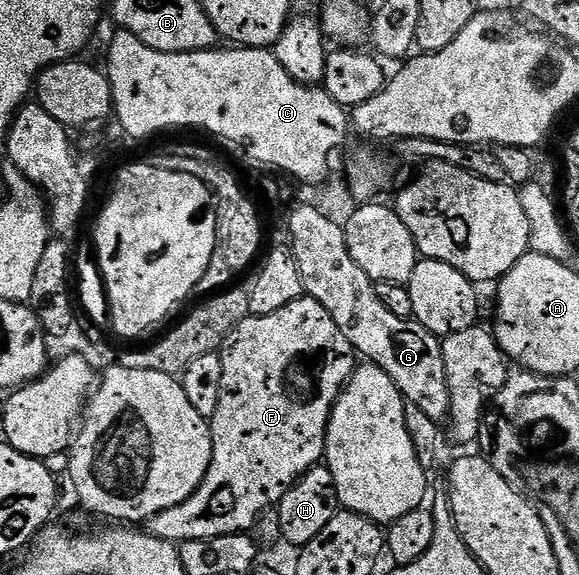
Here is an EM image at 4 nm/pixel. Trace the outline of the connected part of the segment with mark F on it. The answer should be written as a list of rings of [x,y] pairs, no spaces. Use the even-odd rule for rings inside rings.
[[[304,297],[285,305],[277,313],[268,315],[251,315],[241,321],[224,341],[221,348],[223,356],[223,372],[221,373],[221,401],[217,401],[217,413],[213,413],[211,418],[211,440],[213,441],[213,453],[211,454],[211,464],[207,470],[206,477],[201,481],[201,485],[181,505],[173,505],[173,509],[165,509],[157,513],[152,519],[146,520],[145,527],[150,534],[156,535],[158,539],[166,539],[168,543],[176,545],[194,539],[208,539],[209,537],[221,537],[222,535],[237,535],[247,533],[254,528],[256,521],[264,511],[272,505],[278,505],[281,497],[295,484],[296,481],[309,469],[320,466],[327,450],[327,426],[331,420],[331,411],[335,403],[339,400],[339,394],[351,380],[351,374],[357,366],[357,352],[349,345],[345,333],[337,329],[337,321],[325,313],[323,306],[310,297]]]

